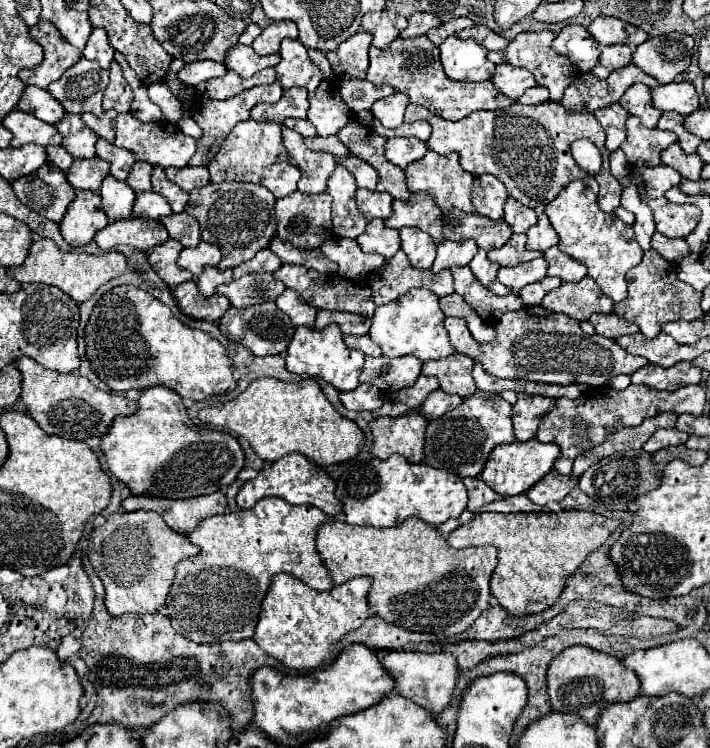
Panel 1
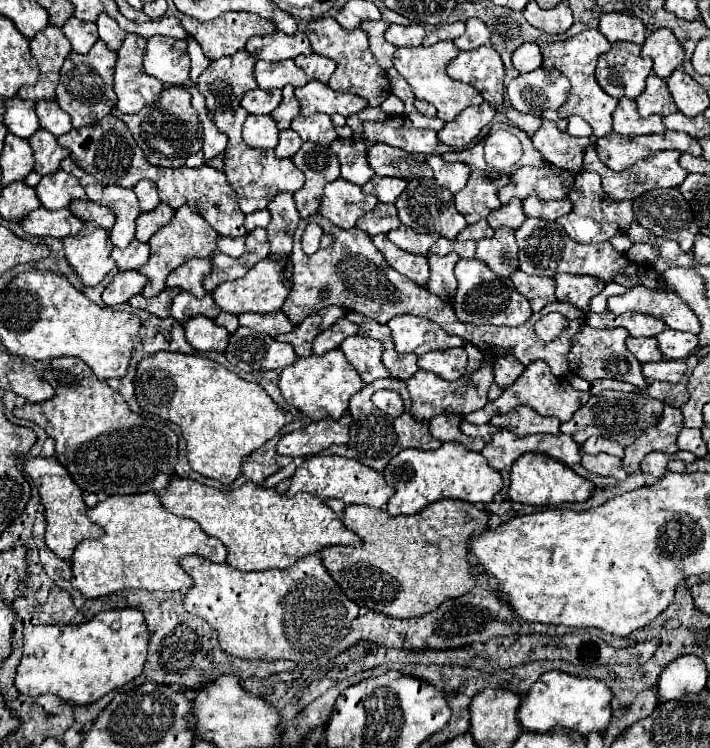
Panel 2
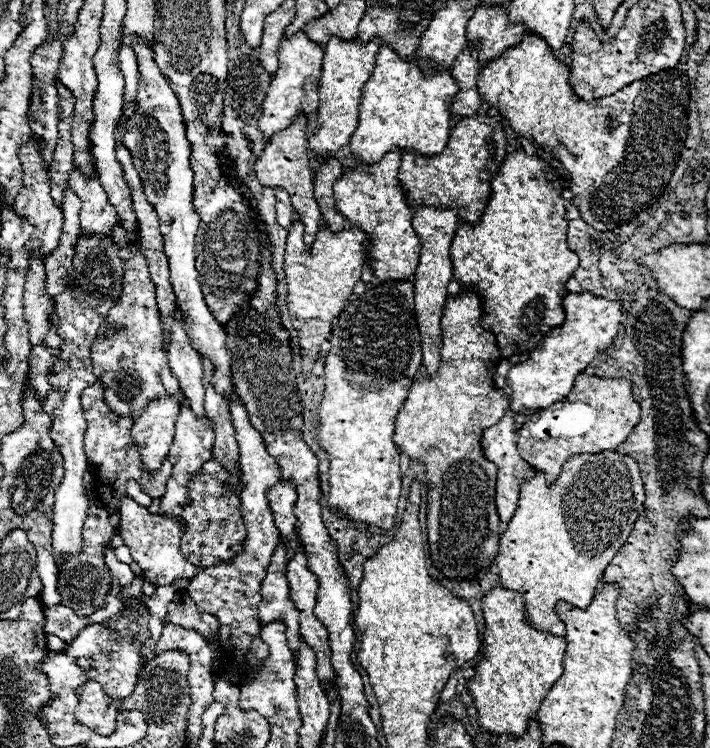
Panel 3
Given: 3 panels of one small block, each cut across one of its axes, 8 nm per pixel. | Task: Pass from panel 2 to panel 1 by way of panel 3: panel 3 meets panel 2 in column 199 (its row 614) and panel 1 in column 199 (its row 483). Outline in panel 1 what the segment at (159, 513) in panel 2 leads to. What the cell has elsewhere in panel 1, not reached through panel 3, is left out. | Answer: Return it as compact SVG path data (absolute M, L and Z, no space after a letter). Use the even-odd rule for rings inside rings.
M262 498L250 510L202 520L188 536L202 552L196 558L184 560L194 564L188 570L180 568L176 572L166 600L172 628L200 644L252 638L264 592L280 572L292 574L314 590L330 590L334 586L332 576L316 550L318 528L326 522L334 522L334 516L326 516L314 506L294 506L282 498Z

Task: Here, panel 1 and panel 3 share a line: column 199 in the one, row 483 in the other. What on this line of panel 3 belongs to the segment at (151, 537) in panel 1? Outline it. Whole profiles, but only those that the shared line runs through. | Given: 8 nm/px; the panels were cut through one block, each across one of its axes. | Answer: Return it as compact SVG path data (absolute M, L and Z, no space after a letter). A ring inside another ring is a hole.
M580 374L574 382L572 392L568 394L568 398L564 398L562 402L556 402L552 406L548 406L548 410L538 410L518 432L518 450L520 456L534 466L534 470L544 472L548 486L552 486L552 482L556 482L556 478L560 476L560 470L564 466L564 462L574 456L574 454L600 454L604 450L616 450L622 442L628 440L628 434L632 432L632 428L636 426L636 422L640 420L640 406L636 404L634 396L632 396L632 386L626 378L614 378L614 380L602 380L598 376L588 376L588 374Z

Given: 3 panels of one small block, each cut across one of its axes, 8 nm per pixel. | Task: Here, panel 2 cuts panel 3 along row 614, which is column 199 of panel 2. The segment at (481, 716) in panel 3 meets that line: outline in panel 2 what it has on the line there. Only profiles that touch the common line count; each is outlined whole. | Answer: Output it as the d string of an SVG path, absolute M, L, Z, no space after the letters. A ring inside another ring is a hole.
M174 476L166 490L158 492L158 498L162 508L170 514L192 518L208 536L218 538L228 550L226 564L238 570L286 568L302 556L320 554L324 546L360 544L360 538L350 532L320 498L310 494L288 498L286 494L278 494L276 488L264 488L252 482L246 482L236 490L222 492L194 480Z

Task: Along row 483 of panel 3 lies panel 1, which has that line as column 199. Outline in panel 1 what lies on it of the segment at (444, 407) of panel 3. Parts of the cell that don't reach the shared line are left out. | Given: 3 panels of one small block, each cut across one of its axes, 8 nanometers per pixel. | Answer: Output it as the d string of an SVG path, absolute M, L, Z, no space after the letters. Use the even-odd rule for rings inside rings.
M164 386L142 390L138 412L114 418L100 448L110 472L130 486L136 496L192 498L212 494L218 488L232 484L244 468L244 452L238 440L226 432L194 426L182 396Z

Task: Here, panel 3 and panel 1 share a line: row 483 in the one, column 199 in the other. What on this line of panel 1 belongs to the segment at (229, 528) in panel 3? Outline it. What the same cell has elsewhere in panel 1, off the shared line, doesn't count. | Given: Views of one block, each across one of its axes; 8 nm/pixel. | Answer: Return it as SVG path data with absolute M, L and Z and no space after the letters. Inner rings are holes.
M222 182L208 184L206 188L190 192L186 212L198 220L202 240L220 248L222 260L218 262L218 268L226 270L236 268L238 264L250 260L258 250L266 248L270 240L276 236L274 202L276 202L274 194L262 188L260 184Z

